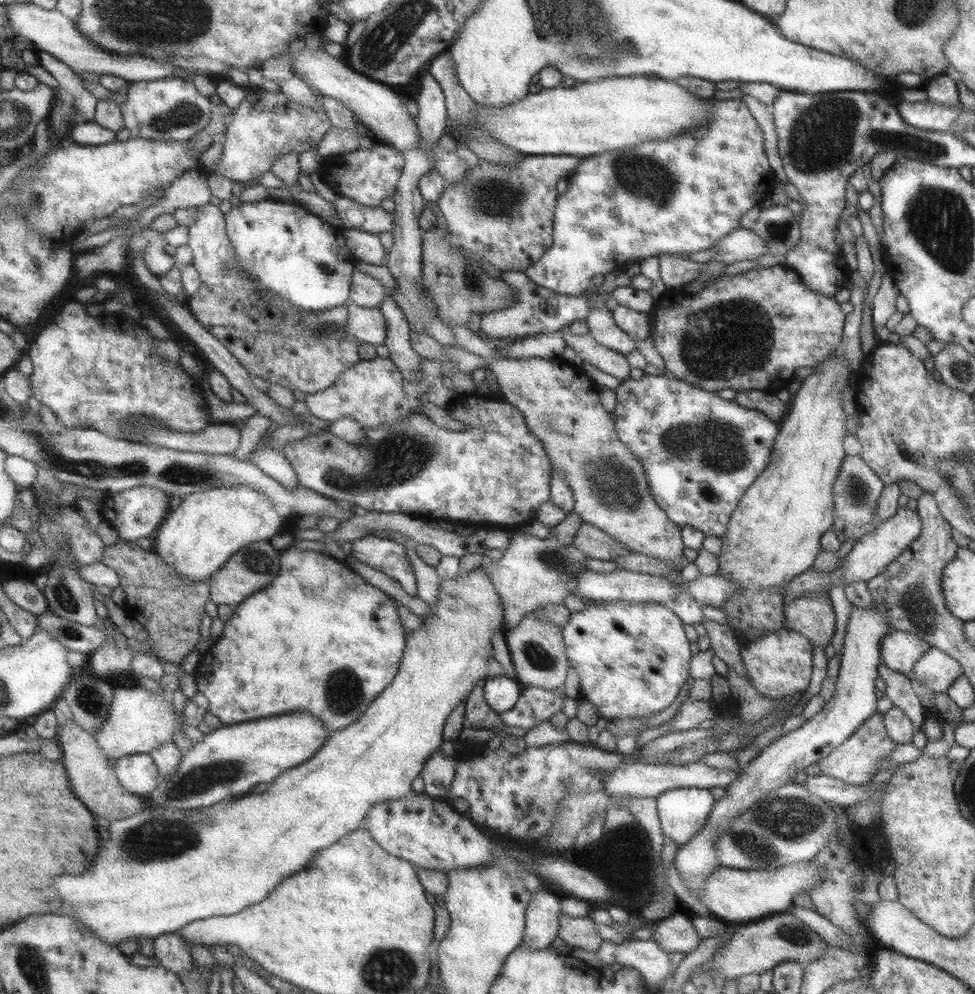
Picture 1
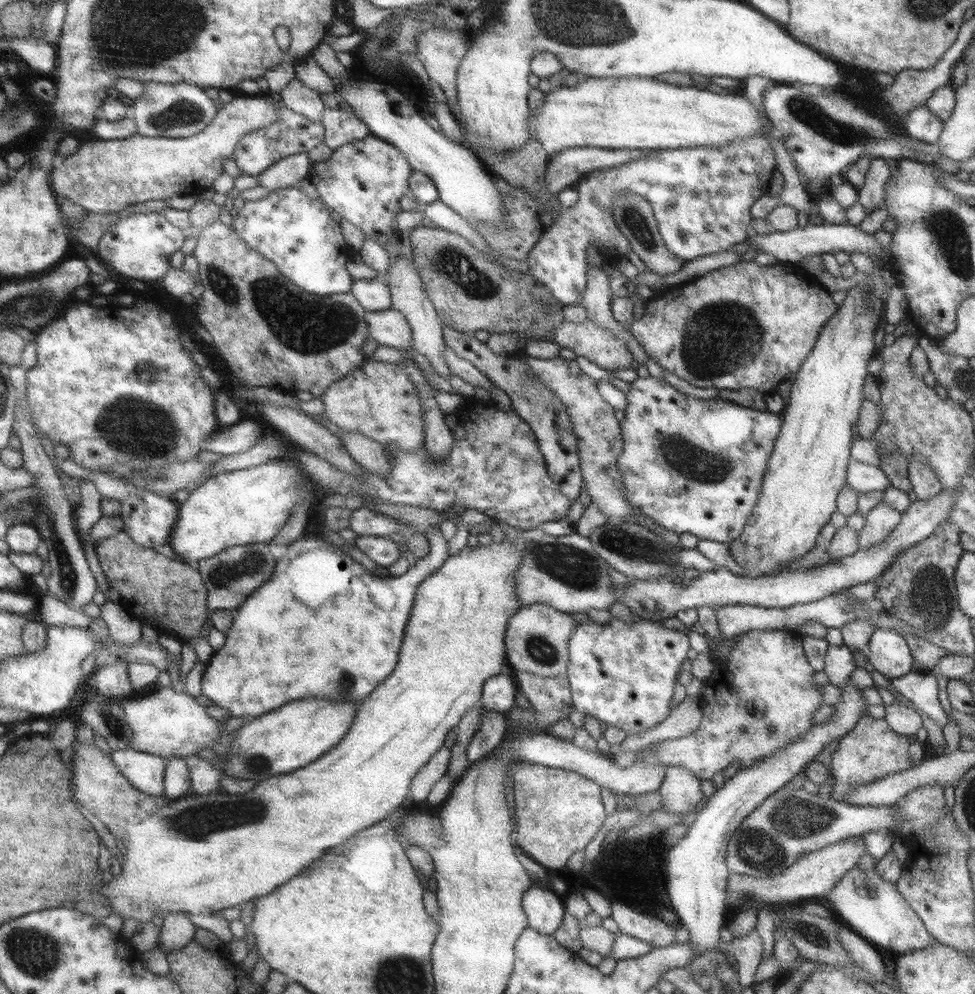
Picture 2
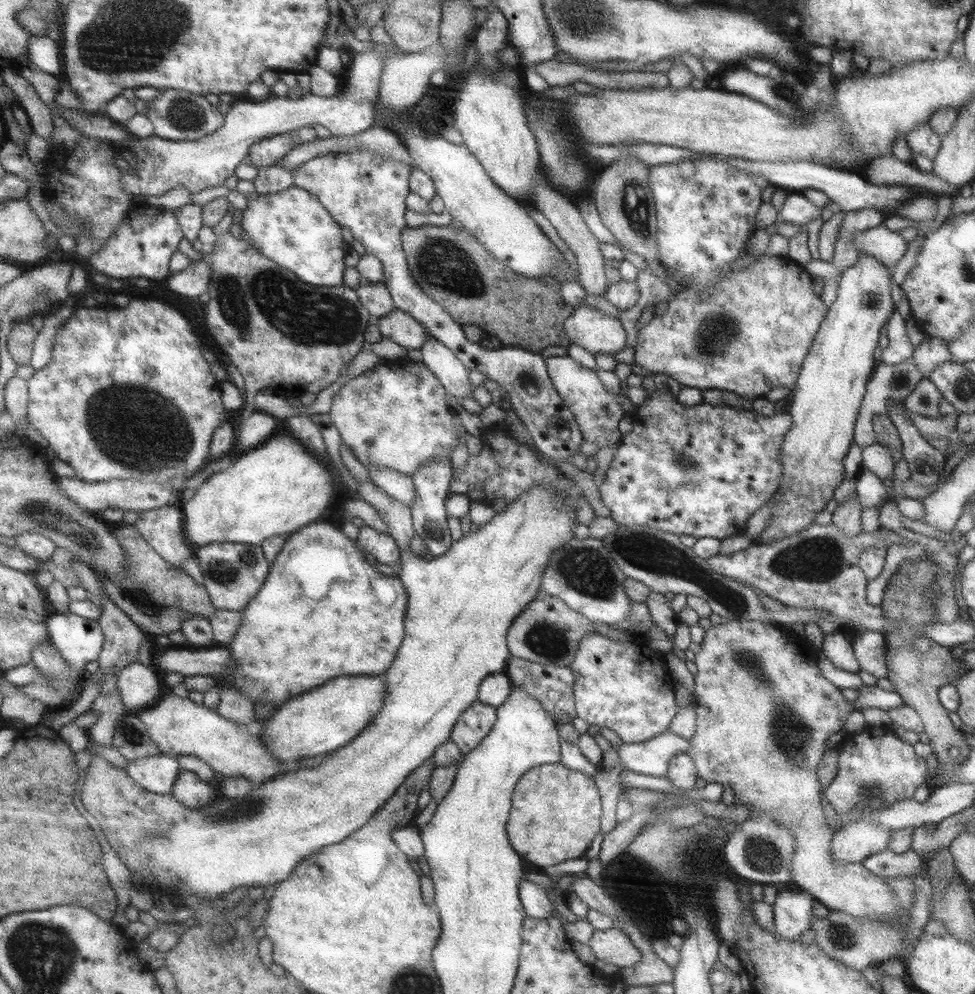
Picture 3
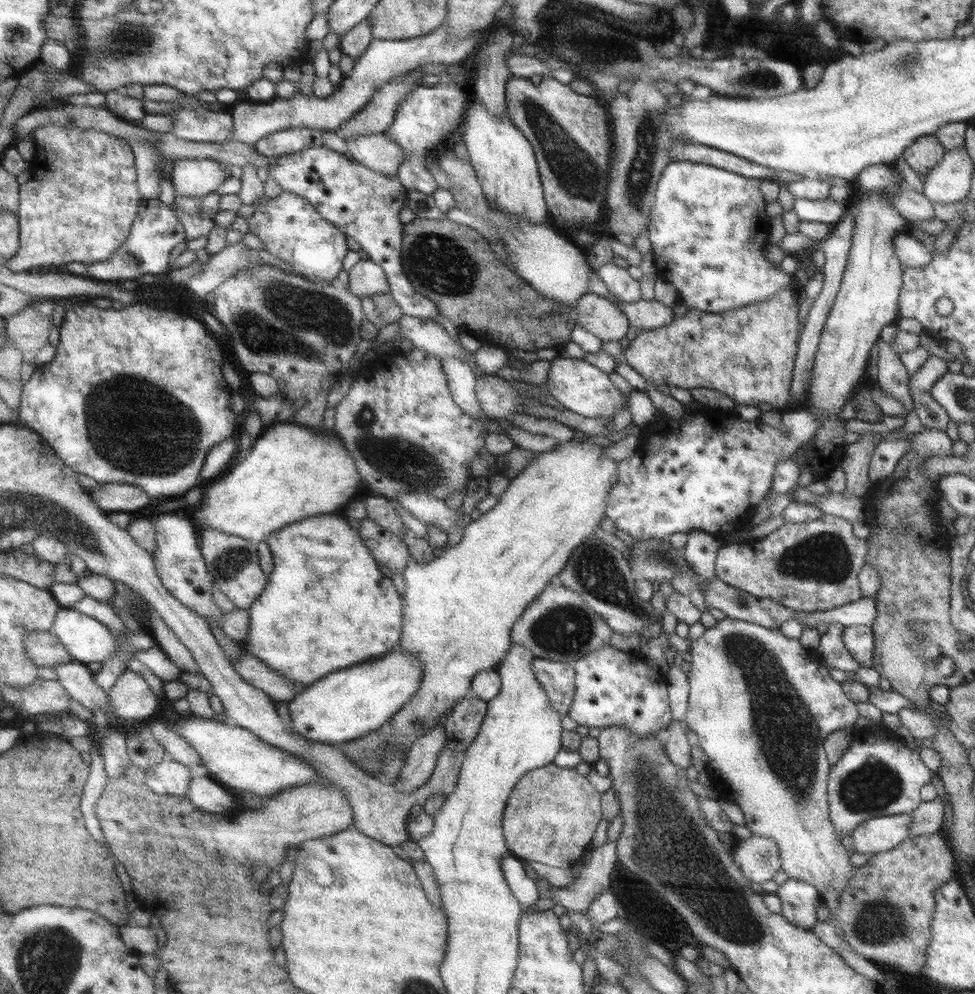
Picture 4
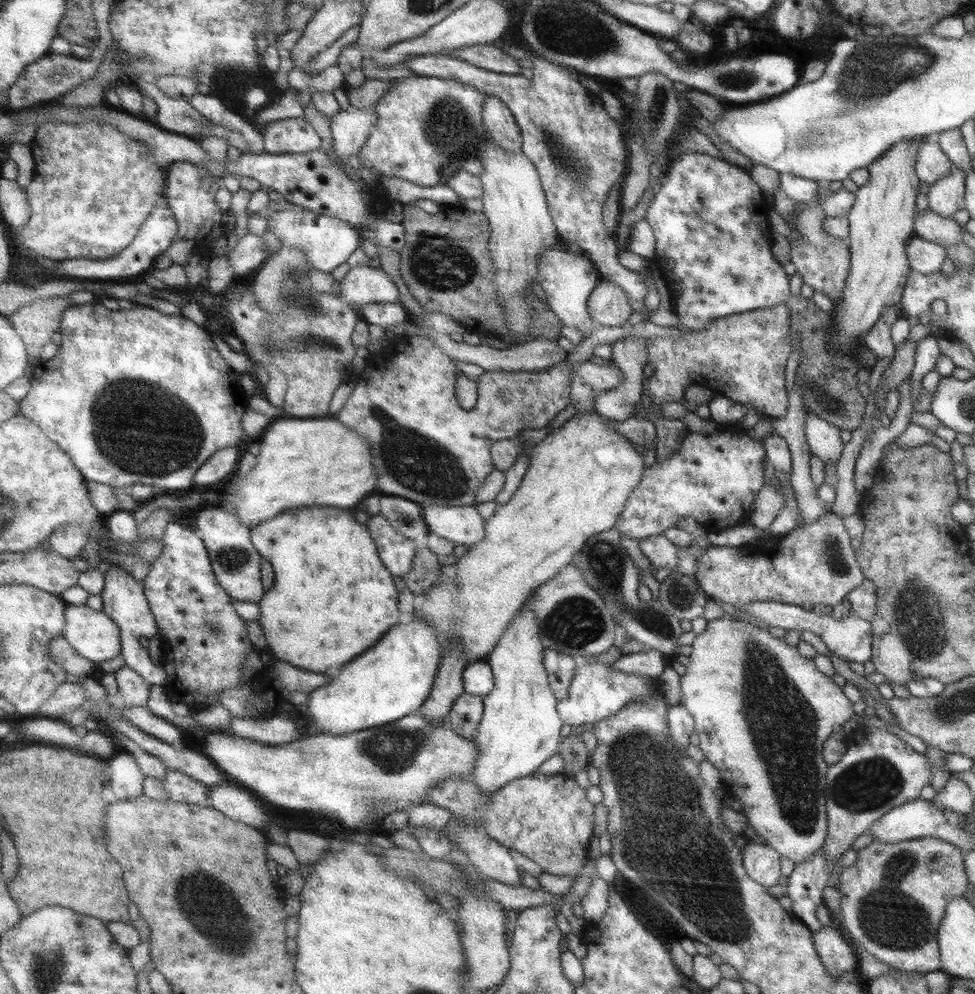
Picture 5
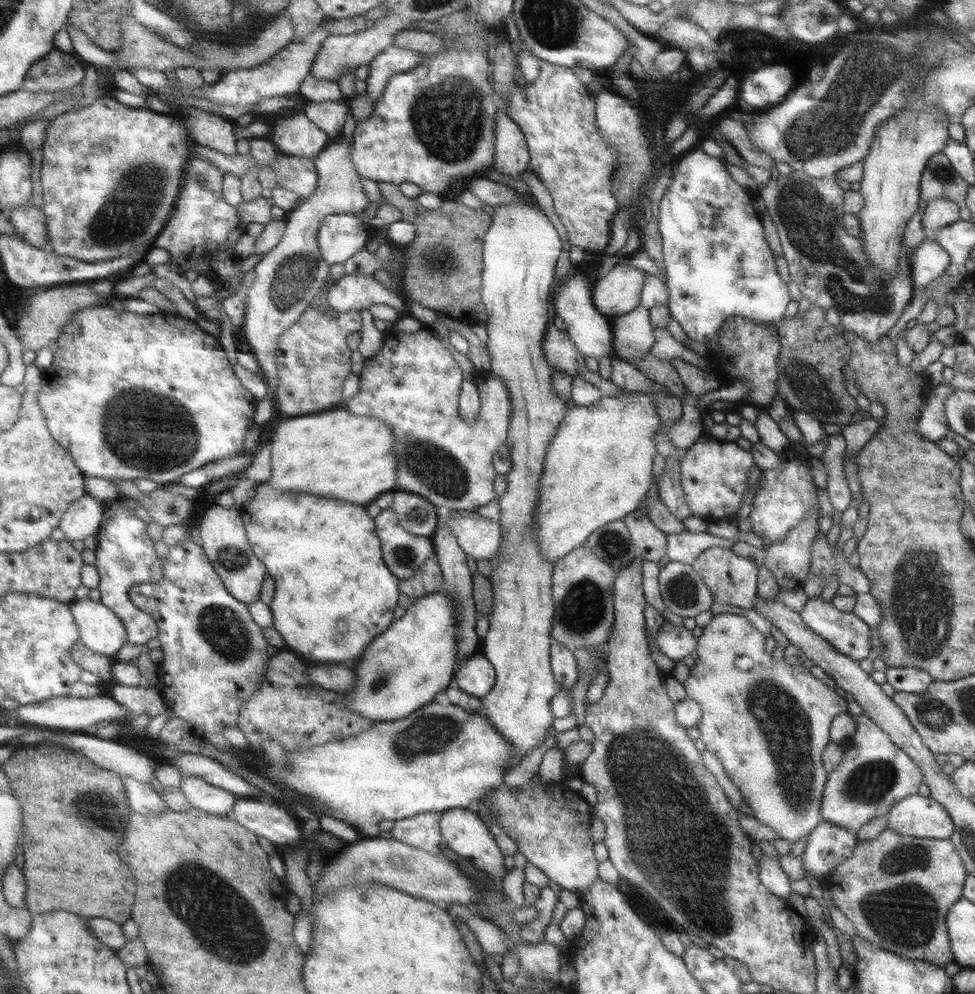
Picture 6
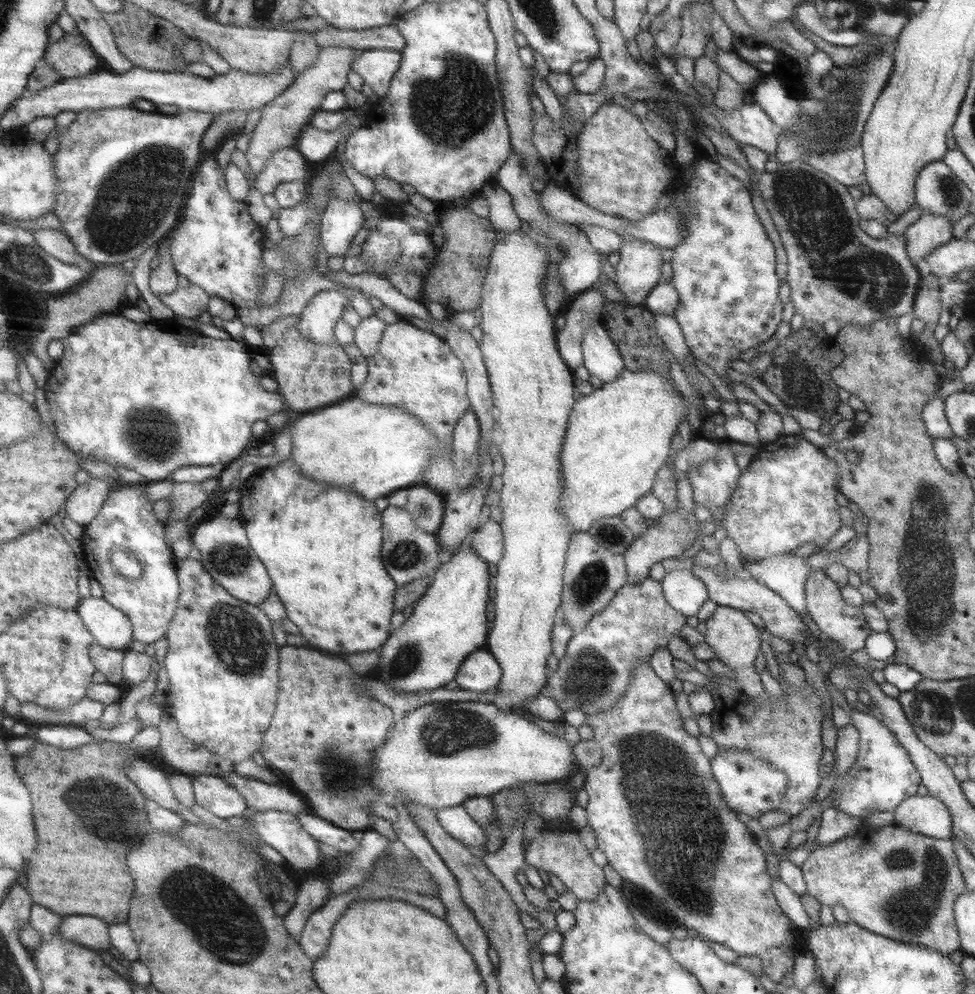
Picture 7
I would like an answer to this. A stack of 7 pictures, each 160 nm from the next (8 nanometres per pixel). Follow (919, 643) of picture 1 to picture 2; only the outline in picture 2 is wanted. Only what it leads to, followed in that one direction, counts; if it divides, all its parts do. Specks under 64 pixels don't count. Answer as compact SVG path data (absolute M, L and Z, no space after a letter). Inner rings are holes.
M876 629L870 640L867 660L876 672L892 679L906 675L914 665L914 657L904 637L896 631Z

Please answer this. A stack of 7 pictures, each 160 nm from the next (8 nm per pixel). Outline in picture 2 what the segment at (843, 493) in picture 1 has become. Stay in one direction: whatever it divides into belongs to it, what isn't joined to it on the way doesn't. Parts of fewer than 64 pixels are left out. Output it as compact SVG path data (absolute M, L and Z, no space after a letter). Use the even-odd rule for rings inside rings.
M854 457L849 460L847 484L859 494L883 490L891 486L887 474L878 466L858 462Z

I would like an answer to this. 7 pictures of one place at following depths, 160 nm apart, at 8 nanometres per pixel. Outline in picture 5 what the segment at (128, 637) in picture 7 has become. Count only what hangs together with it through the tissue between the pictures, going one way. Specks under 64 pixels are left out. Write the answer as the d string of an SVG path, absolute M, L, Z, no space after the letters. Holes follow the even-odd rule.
M72 605L67 609L67 618L65 637L82 656L101 663L123 654L123 630L105 611Z

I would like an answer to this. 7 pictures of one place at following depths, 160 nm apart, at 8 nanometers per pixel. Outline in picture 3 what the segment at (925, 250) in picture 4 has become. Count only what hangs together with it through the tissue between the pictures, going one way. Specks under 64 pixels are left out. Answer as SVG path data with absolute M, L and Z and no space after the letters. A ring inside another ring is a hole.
M884 224L875 226L855 236L855 249L862 253L874 255L889 268L906 254L909 242L902 235L889 230Z

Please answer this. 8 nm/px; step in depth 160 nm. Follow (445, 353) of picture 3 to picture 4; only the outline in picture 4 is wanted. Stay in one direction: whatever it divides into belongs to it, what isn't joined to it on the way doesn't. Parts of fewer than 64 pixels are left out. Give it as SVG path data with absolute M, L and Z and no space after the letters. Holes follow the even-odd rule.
M440 358L447 376L448 386L454 402L474 418L483 418L480 403L474 393L476 377L474 370L465 361L457 358Z

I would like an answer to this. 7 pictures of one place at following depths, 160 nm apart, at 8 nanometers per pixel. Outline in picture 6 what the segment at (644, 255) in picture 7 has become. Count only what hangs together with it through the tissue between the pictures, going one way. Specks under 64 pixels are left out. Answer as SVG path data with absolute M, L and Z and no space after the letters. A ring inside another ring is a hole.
M629 258L619 262L594 287L596 308L610 317L625 315L640 306L641 292L647 275L636 268Z

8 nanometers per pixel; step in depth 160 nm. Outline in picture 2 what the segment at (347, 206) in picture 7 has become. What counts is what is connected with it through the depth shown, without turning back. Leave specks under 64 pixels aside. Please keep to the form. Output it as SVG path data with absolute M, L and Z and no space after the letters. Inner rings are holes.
M300 187L276 189L262 200L246 201L231 227L303 291L320 296L351 292L355 280L346 263L358 252L344 241L340 223L330 218L328 208L310 198Z

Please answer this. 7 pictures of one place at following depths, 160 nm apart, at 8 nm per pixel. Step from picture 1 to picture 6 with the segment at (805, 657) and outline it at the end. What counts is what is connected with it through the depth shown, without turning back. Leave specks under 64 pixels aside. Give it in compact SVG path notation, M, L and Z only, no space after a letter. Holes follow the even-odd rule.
M715 609L712 622L703 628L703 633L697 638L697 654L699 658L693 667L690 667L691 677L683 684L688 699L695 700L703 710L703 717L701 723L697 726L701 732L701 739L705 743L706 748L713 752L723 764L730 780L736 784L740 792L745 798L745 802L749 808L754 812L754 818L762 824L766 824L768 828L777 832L779 838L783 838L791 842L796 842L800 837L808 837L810 831L814 830L820 824L822 797L825 789L826 780L828 780L828 772L824 768L822 755L826 745L830 743L830 724L833 718L841 712L847 712L847 701L839 690L823 684L817 680L810 671L808 671L805 664L786 664L785 660L774 661L772 653L768 653L764 649L765 636L760 633L745 616L738 616L738 614L722 614ZM738 658L750 658L752 660L752 668L742 671L736 666Z

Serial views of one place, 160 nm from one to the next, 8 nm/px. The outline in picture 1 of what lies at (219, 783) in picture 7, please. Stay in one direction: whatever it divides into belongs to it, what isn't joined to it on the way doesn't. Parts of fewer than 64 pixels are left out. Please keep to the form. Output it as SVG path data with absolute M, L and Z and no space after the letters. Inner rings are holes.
M154 755L123 756L116 767L123 785L130 792L145 797L152 794L164 779Z

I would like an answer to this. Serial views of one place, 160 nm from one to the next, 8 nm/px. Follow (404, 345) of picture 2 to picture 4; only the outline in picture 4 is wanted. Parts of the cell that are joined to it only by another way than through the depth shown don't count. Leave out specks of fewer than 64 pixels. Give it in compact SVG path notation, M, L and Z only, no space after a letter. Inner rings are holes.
M404 313L398 323L400 323L400 331L397 338L411 340L414 347L426 350L439 359L457 358L465 361L464 351L467 353L469 351L453 340L450 333L436 321L408 316Z

